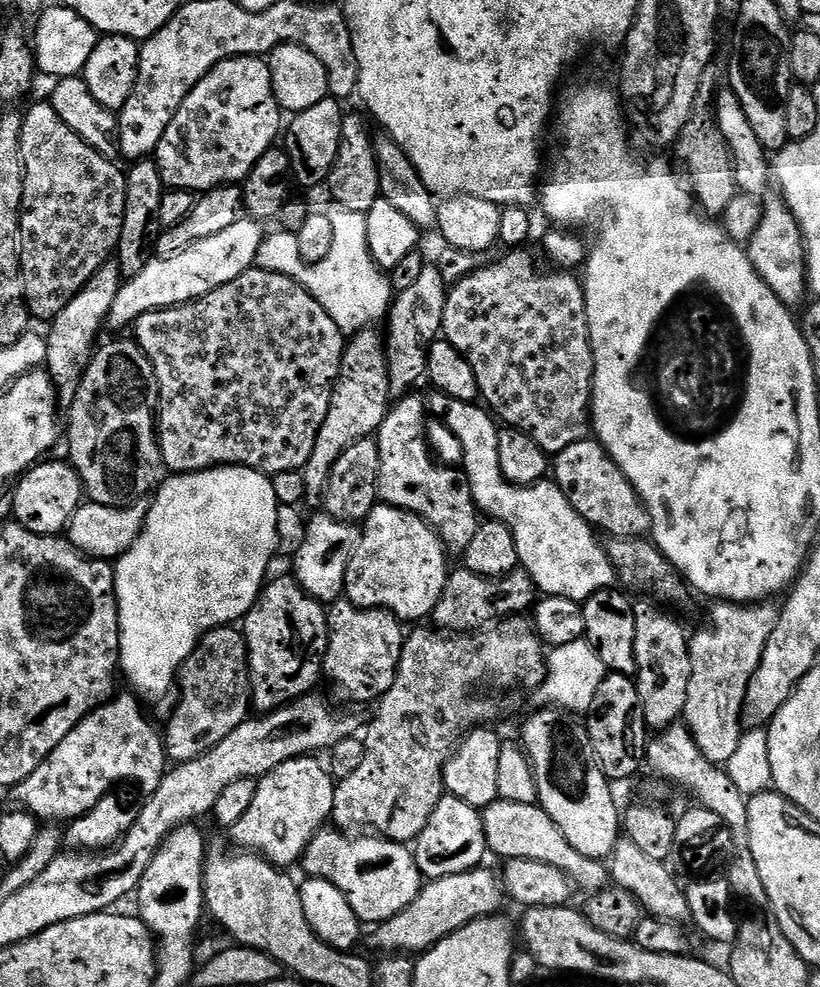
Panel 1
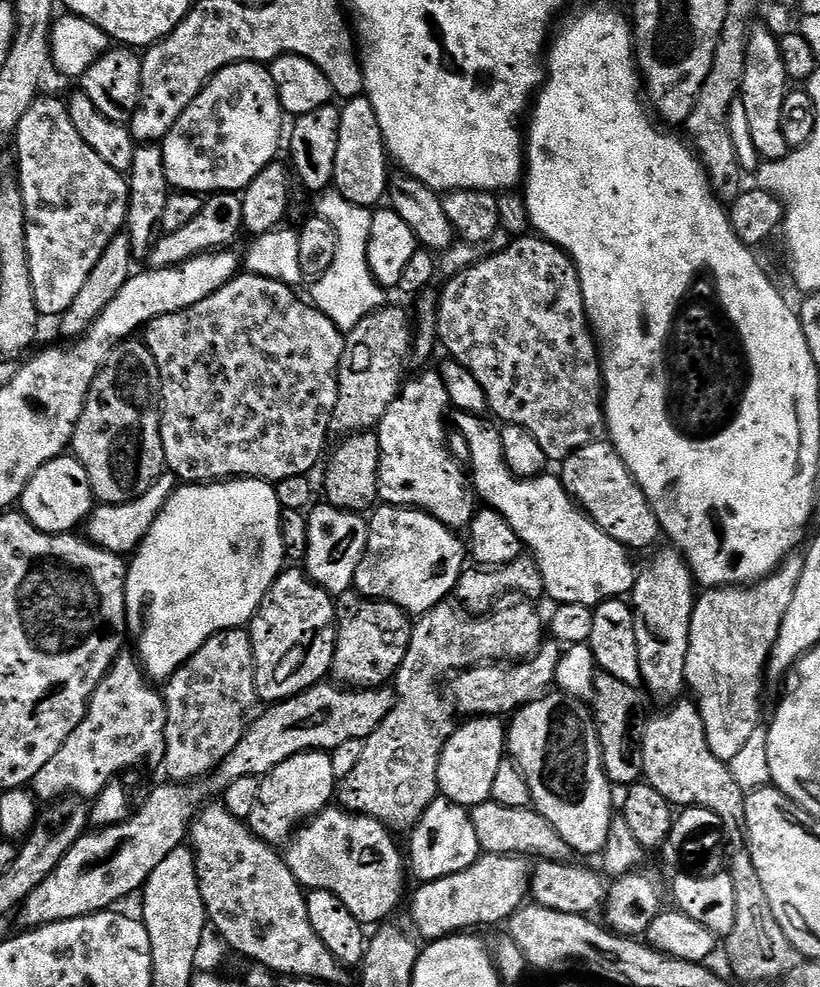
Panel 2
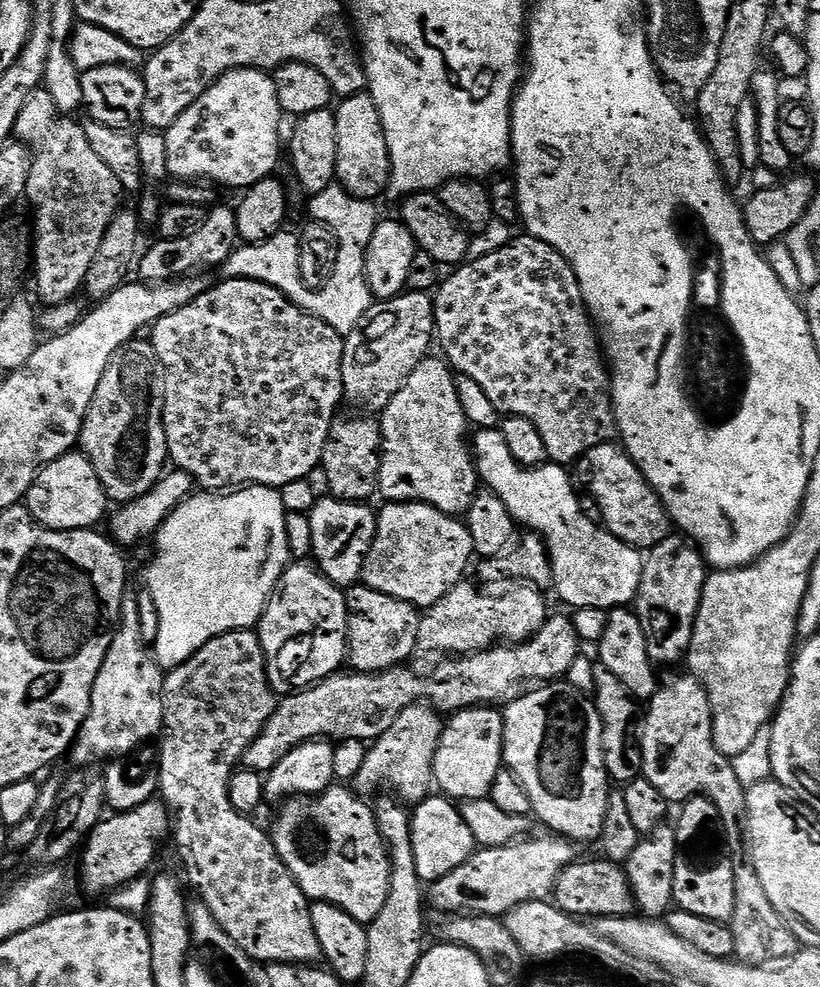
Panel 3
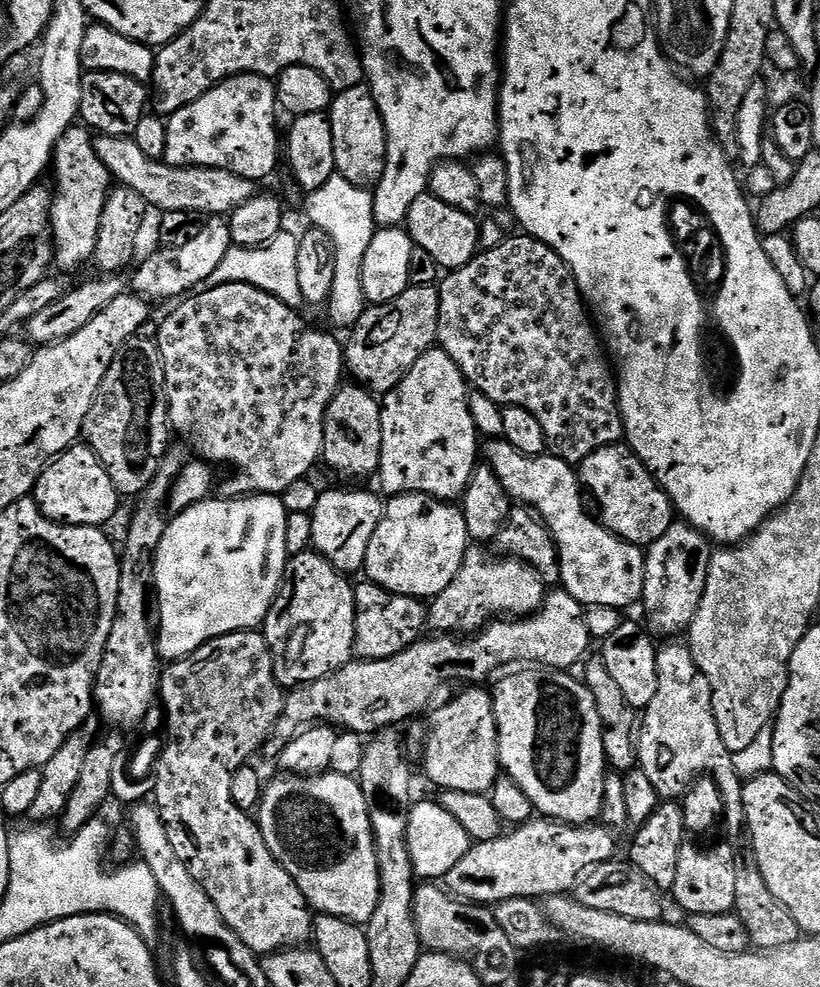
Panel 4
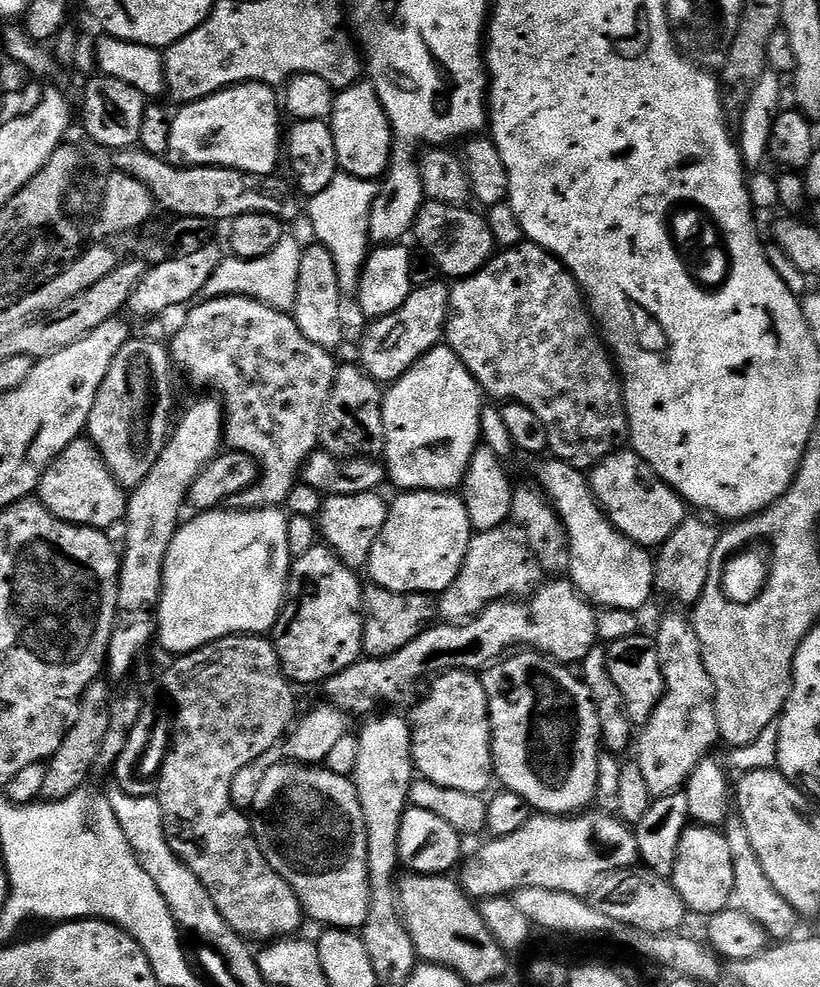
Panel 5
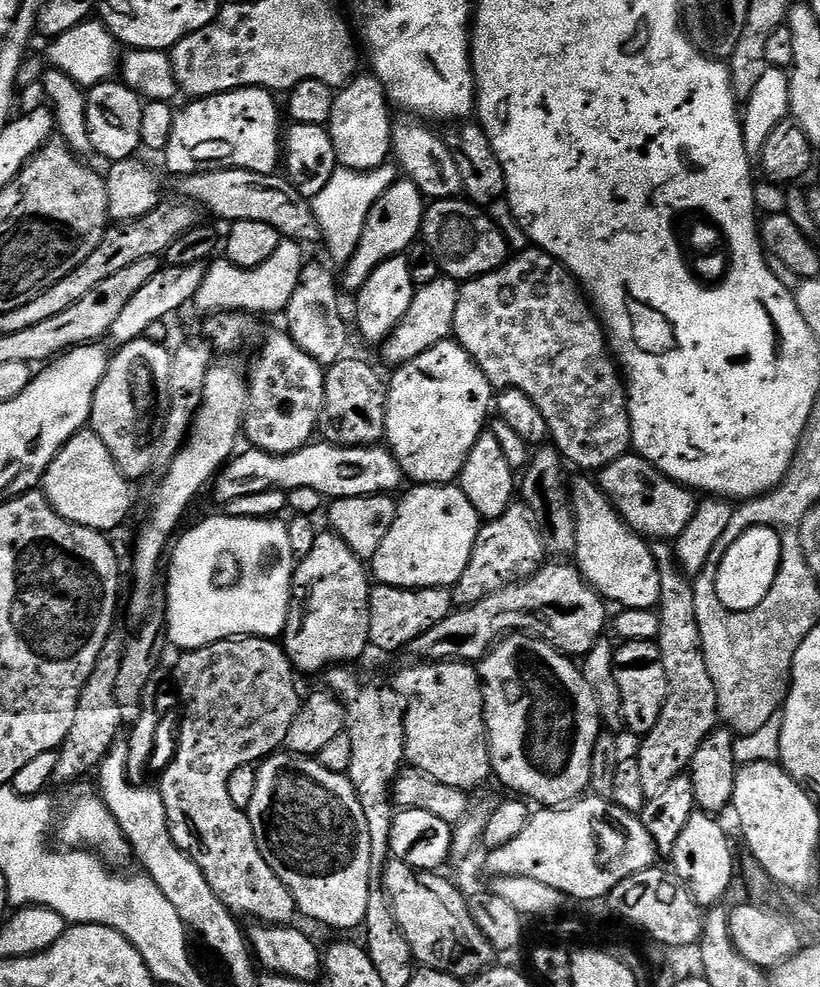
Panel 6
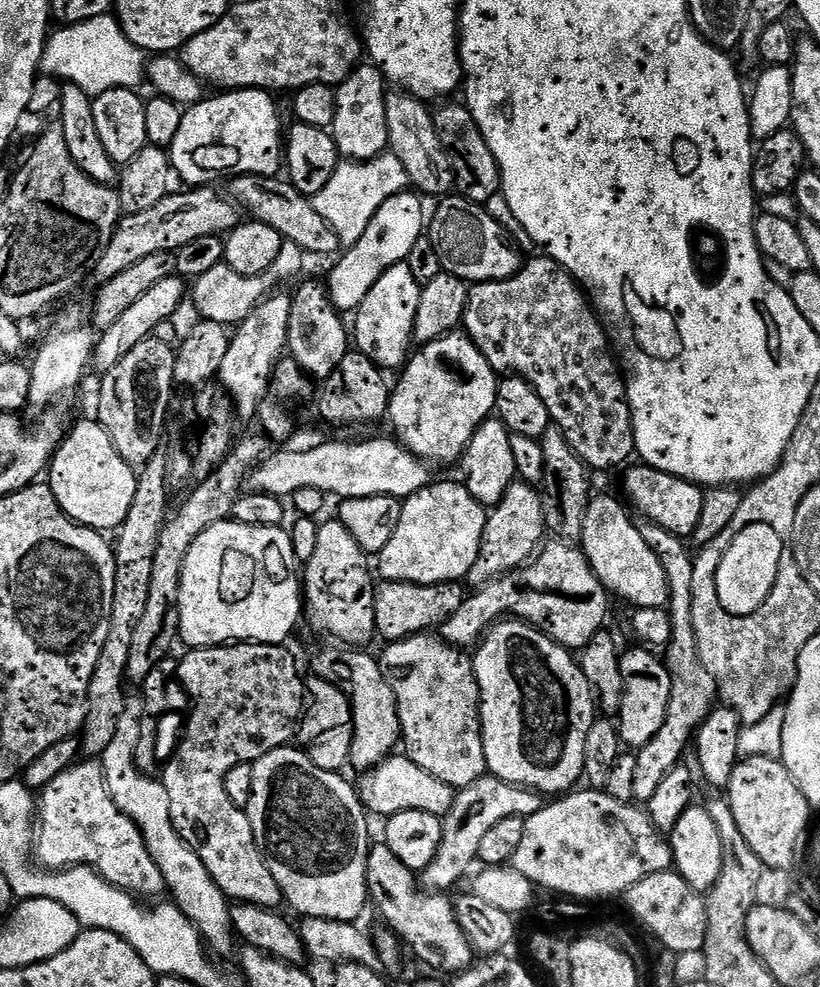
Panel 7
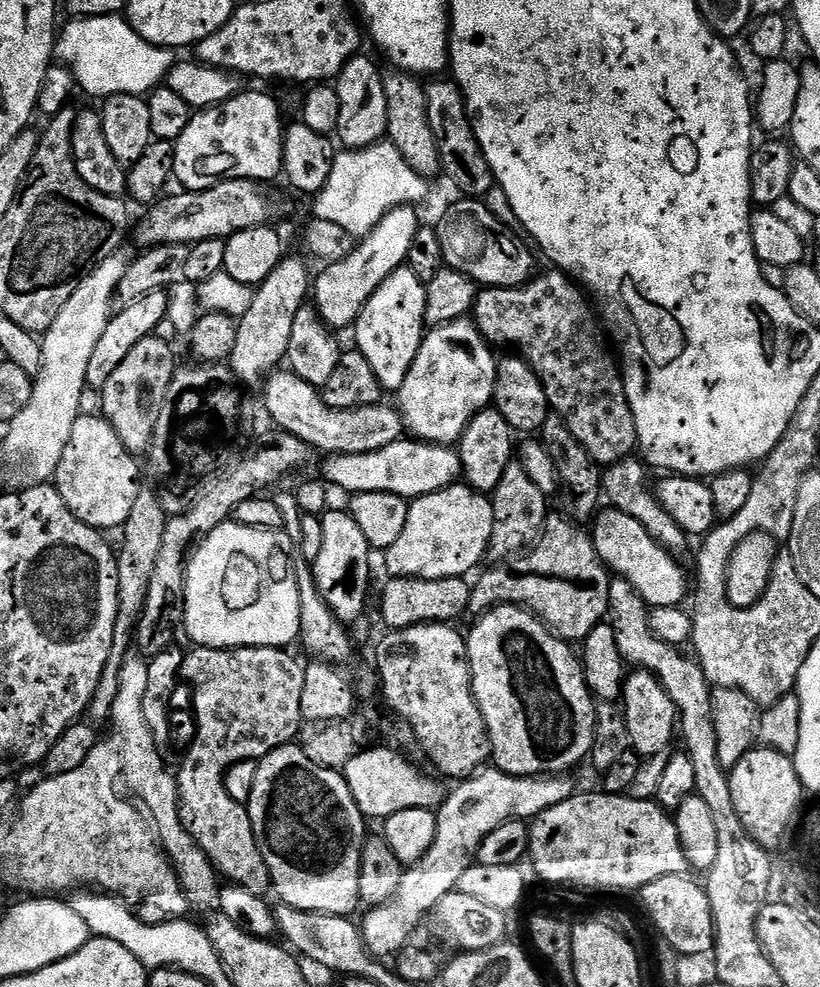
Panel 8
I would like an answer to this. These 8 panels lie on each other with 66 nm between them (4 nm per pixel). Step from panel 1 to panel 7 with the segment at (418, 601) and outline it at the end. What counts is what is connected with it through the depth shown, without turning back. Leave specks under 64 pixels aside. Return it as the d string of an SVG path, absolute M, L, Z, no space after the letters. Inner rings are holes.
M444 480L441 484L436 482L429 483L428 487L418 490L415 494L407 497L402 503L402 514L398 522L398 530L394 530L390 542L386 542L386 546L378 553L380 560L380 572L384 575L385 581L397 580L398 582L406 582L407 584L451 584L460 582L467 577L470 566L474 566L474 558L478 558L478 550L482 546L482 530L486 530L486 522L488 521L488 512L484 505L479 504L477 500L470 494L470 490L464 488L463 483L456 482L451 484L450 481Z

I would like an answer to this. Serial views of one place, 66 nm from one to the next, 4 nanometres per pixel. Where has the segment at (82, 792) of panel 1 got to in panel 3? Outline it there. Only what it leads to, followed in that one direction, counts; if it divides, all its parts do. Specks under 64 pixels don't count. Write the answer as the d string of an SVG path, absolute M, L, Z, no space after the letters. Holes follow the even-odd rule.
M135 591L124 594L120 623L106 658L102 658L102 670L94 678L90 694L90 710L76 735L76 743L70 749L70 760L80 766L96 766L99 760L115 761L127 758L143 740L155 741L164 730L164 678L165 669L155 655L144 645L140 633L140 604Z

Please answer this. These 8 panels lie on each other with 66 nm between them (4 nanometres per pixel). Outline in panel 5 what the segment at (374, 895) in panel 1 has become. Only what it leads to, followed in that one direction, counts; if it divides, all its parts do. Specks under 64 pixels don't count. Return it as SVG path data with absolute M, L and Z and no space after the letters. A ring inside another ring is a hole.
M279 762L273 768L264 768L258 786L258 798L254 798L254 806L250 813L252 832L256 836L258 846L270 862L270 866L283 880L291 886L294 894L300 900L300 907L309 917L312 916L320 923L320 926L329 928L346 928L349 930L363 929L366 922L366 914L370 906L370 890L368 889L368 867L366 866L366 822L362 822L362 806L358 802L356 788L351 779L329 772L323 766L309 766L306 764L293 764L291 762Z

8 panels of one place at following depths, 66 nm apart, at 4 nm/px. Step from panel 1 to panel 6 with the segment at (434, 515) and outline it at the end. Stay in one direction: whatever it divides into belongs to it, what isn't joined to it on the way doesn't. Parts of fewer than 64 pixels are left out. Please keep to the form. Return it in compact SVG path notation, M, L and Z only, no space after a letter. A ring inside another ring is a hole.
M452 338L438 342L393 372L392 380L390 376L387 381L384 435L401 473L416 486L459 481L470 449L489 423L494 408L492 383Z

